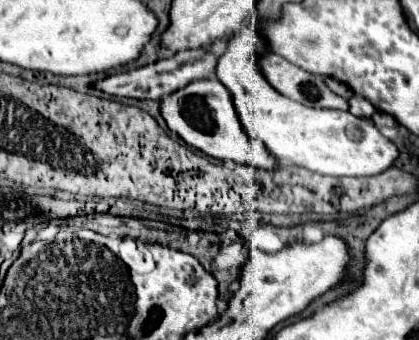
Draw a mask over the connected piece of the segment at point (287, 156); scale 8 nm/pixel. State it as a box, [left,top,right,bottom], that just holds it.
[217,17,399,177]

